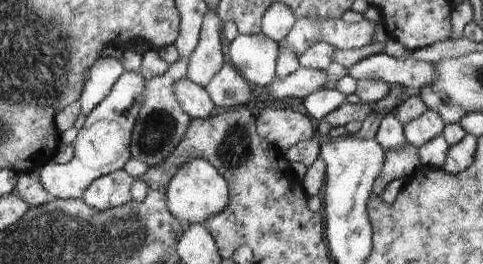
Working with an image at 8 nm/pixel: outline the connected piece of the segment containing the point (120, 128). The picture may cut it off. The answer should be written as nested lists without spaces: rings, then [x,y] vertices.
[[[125,72],[113,85],[111,93],[85,118],[85,125],[78,131],[71,144],[71,159],[66,164],[51,161],[37,169],[39,183],[54,198],[81,199],[86,189],[101,176],[123,170],[132,159],[130,139],[146,96],[146,81],[141,72]]]

